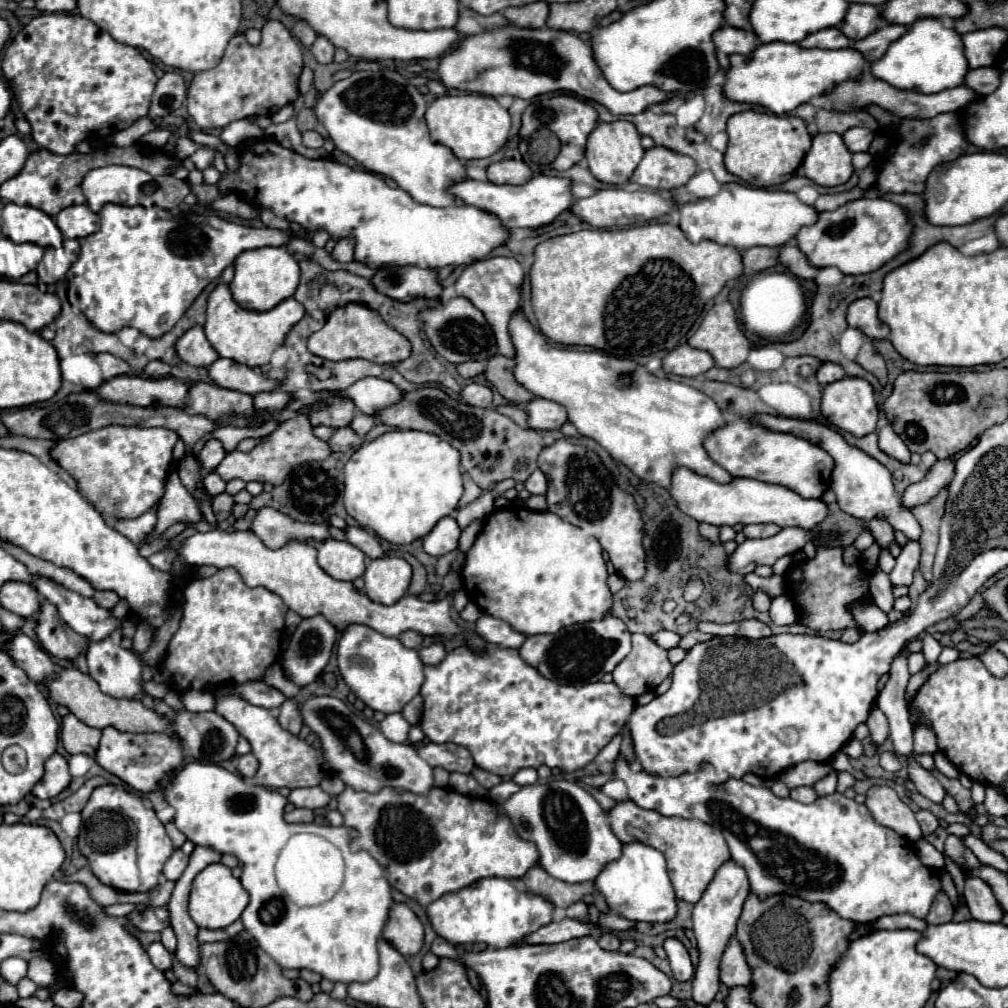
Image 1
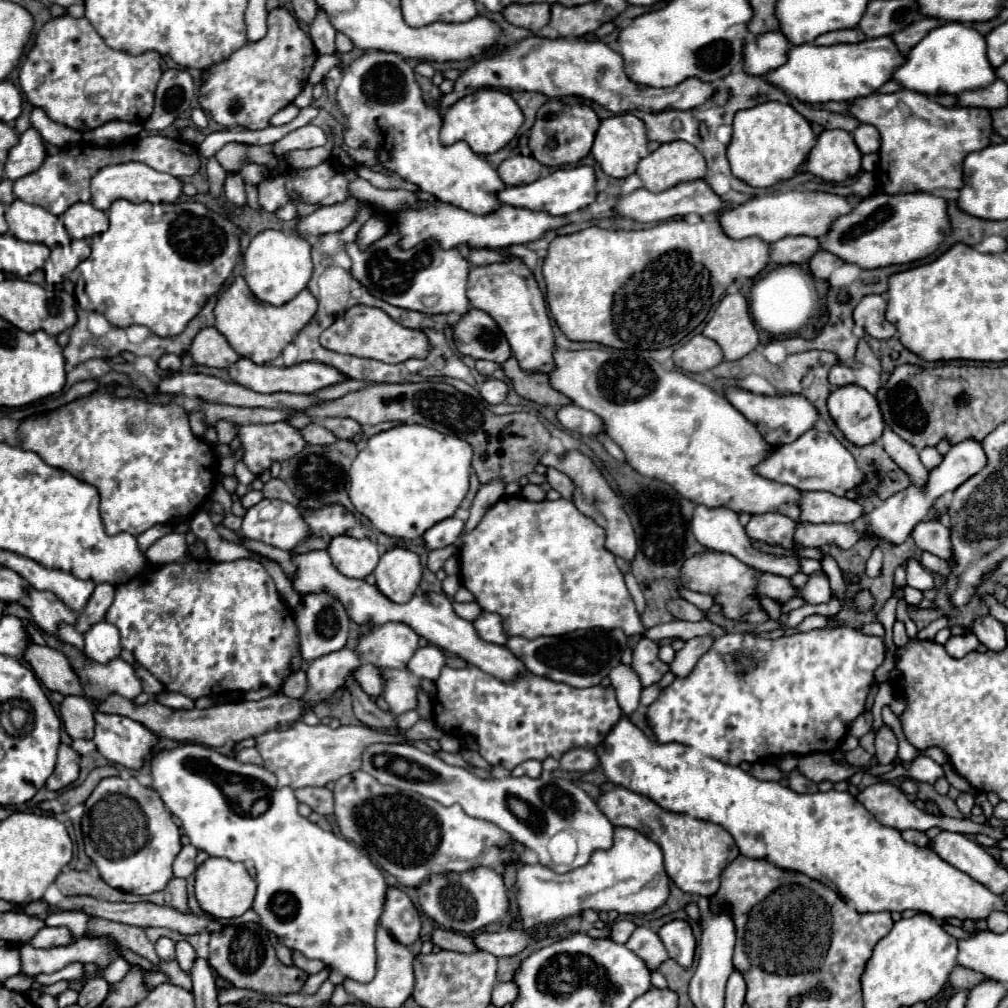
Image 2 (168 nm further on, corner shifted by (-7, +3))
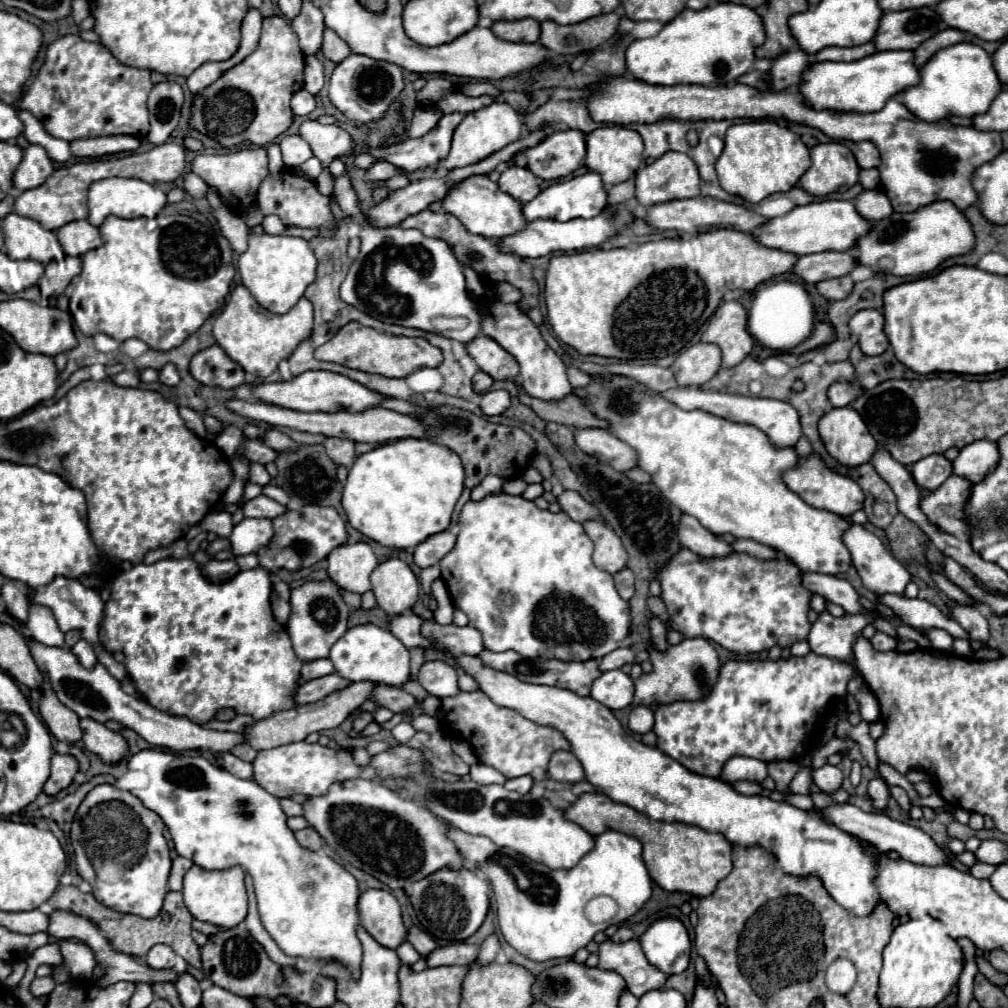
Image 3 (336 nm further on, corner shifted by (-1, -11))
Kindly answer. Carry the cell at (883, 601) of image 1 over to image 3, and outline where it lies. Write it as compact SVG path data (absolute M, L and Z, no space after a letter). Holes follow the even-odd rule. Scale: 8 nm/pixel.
M975 441L961 449L959 457L953 461L953 475L967 479L971 485L985 479L991 471L995 471L995 463L999 461L999 451L991 441Z

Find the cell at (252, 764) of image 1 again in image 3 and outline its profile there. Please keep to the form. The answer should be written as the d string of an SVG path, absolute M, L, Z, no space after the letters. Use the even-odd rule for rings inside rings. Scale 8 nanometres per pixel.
M231 753L221 755L221 767L227 769L229 773L241 777L241 779L251 779L253 777L253 765L247 763L247 761L241 761L239 757L235 757Z

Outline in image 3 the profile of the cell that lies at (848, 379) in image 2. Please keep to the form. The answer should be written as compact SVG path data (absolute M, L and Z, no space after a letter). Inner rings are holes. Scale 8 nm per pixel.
M845 381L833 383L833 385L829 387L829 393L827 393L827 395L829 395L829 401L831 401L833 407L847 407L847 405L851 405L853 399L855 399L855 391L853 391L851 385L845 383Z

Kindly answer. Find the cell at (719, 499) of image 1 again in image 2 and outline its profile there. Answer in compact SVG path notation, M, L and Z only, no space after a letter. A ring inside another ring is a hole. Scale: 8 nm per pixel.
M807 491L801 497L801 519L807 523L849 523L861 513L865 511L857 501L833 493Z

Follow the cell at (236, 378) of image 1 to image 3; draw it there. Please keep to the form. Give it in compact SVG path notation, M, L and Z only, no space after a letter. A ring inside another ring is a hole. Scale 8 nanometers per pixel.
M305 371L291 381L253 385L251 391L253 397L263 403L273 403L293 411L339 411L339 407L347 407L347 411L363 411L363 407L377 407L383 399L383 395L363 387L361 383L355 383L345 375L331 371Z

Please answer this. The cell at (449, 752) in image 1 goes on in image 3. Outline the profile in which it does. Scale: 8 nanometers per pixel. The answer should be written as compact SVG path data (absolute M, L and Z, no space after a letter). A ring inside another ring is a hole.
M305 741L259 751L253 761L253 769L255 769L253 779L279 799L293 797L293 795L307 795L307 797L325 795L333 783L357 779L357 763L349 749L327 747L327 745L305 743Z

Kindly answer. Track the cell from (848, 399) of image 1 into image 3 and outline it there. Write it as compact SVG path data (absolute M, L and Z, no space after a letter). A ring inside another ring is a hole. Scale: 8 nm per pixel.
M851 405L825 413L819 419L819 435L829 455L847 467L869 463L877 451L877 443L867 431L863 417Z

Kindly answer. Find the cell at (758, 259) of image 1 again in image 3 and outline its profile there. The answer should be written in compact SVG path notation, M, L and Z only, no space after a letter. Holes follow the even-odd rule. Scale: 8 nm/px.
M823 251L799 257L793 265L793 273L805 283L819 283L823 279L847 275L853 267L857 267L857 263L851 263L849 251Z

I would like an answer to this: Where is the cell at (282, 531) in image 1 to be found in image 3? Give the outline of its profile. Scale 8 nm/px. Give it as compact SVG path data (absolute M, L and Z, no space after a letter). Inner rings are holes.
M243 519L233 527L231 545L235 555L259 553L261 549L269 547L273 541L273 521L271 519Z

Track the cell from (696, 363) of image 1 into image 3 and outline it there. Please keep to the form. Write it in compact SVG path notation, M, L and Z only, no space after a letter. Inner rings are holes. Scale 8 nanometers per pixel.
M697 343L675 359L671 371L681 387L691 385L699 387L707 383L719 371L719 367L721 367L719 347L709 343Z

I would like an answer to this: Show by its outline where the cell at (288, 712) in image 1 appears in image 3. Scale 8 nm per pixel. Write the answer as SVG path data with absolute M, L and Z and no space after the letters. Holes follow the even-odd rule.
M317 659L317 661L305 663L303 669L301 669L301 677L305 681L313 681L313 679L319 679L319 677L325 677L325 675L331 675L331 673L335 673L335 667L329 659Z

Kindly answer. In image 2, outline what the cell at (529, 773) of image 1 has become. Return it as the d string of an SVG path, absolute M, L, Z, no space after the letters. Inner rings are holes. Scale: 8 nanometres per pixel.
M523 761L521 765L517 765L513 771L511 771L513 777L539 777L541 775L541 761Z

